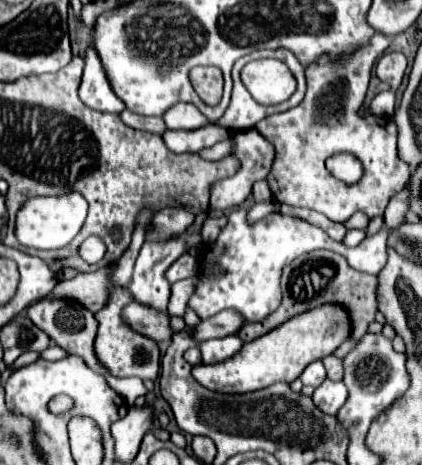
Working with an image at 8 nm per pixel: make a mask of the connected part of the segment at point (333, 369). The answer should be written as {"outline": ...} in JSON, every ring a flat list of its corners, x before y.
{"outline":[[328,355,328,357,324,357,322,361,324,361,324,365,326,365,328,377,334,379,334,381,340,381,342,375,344,375,344,371,342,371,342,359,336,357,336,355]]}

